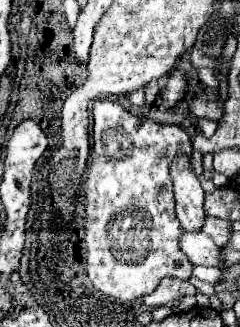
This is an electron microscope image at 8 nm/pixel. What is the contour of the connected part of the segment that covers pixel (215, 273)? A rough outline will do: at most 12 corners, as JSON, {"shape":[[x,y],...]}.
{"shape":[[194,267],[194,277],[218,285],[224,281],[216,267]]}

